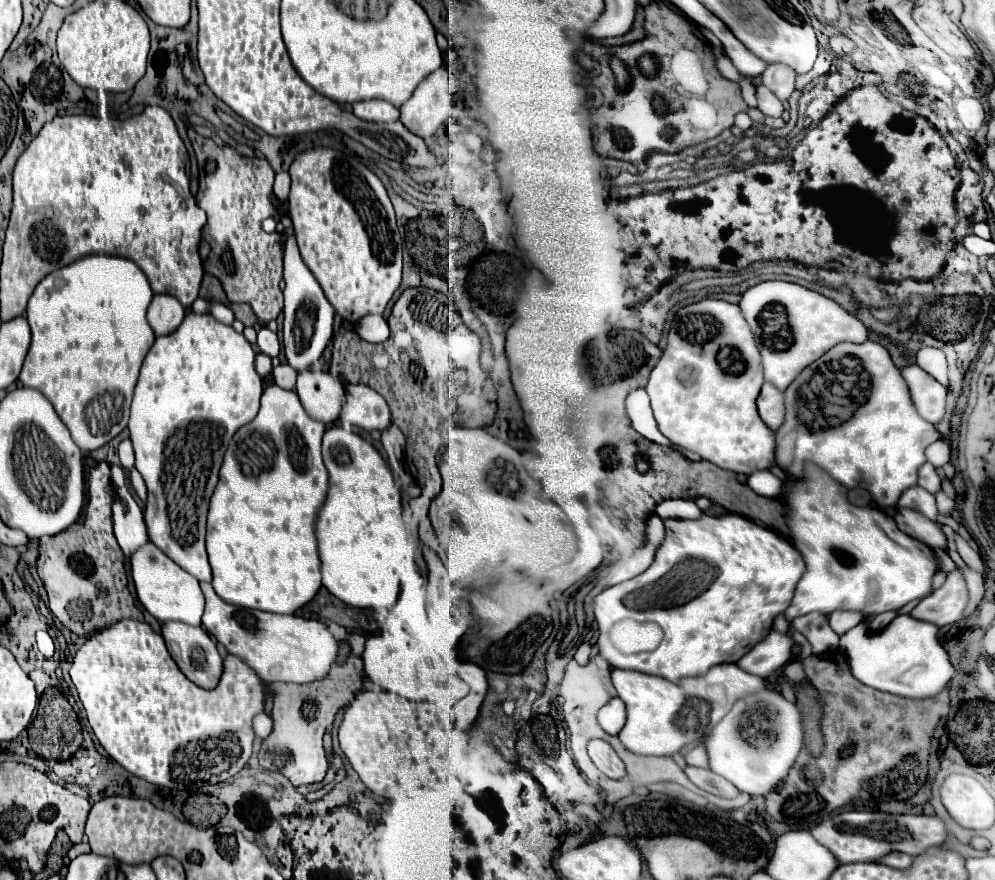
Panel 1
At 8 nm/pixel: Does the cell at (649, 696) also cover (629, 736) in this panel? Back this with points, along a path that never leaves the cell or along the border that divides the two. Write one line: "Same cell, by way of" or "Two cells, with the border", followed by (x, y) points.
Same cell, by way of (638, 715)

